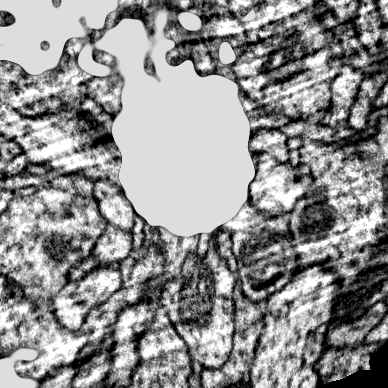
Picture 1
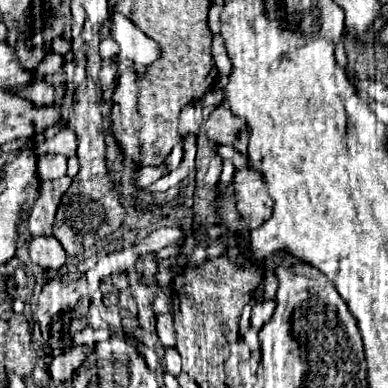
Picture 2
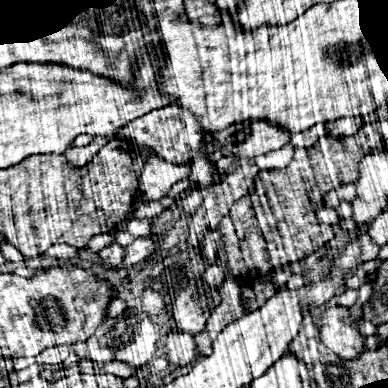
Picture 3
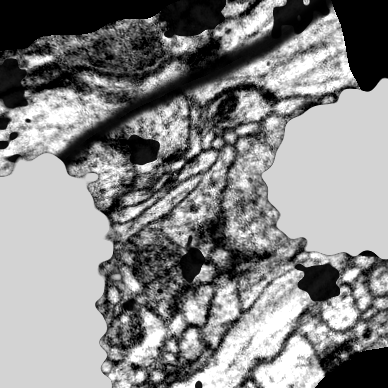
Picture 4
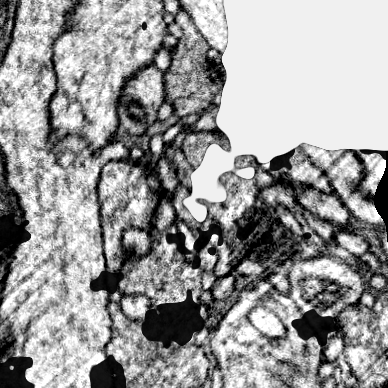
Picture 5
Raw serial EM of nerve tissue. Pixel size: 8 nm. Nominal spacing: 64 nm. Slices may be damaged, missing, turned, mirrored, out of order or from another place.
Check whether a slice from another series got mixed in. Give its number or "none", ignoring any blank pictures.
1

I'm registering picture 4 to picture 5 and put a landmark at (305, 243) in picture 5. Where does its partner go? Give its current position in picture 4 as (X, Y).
(173, 302)

